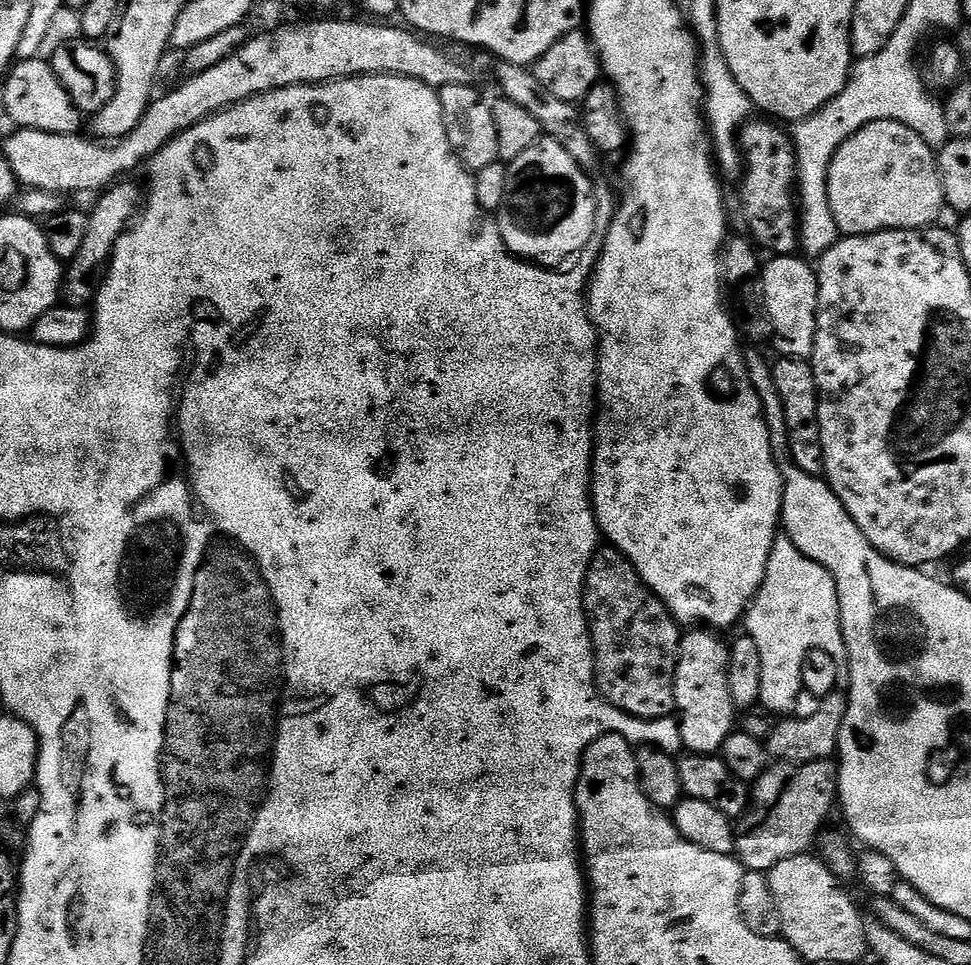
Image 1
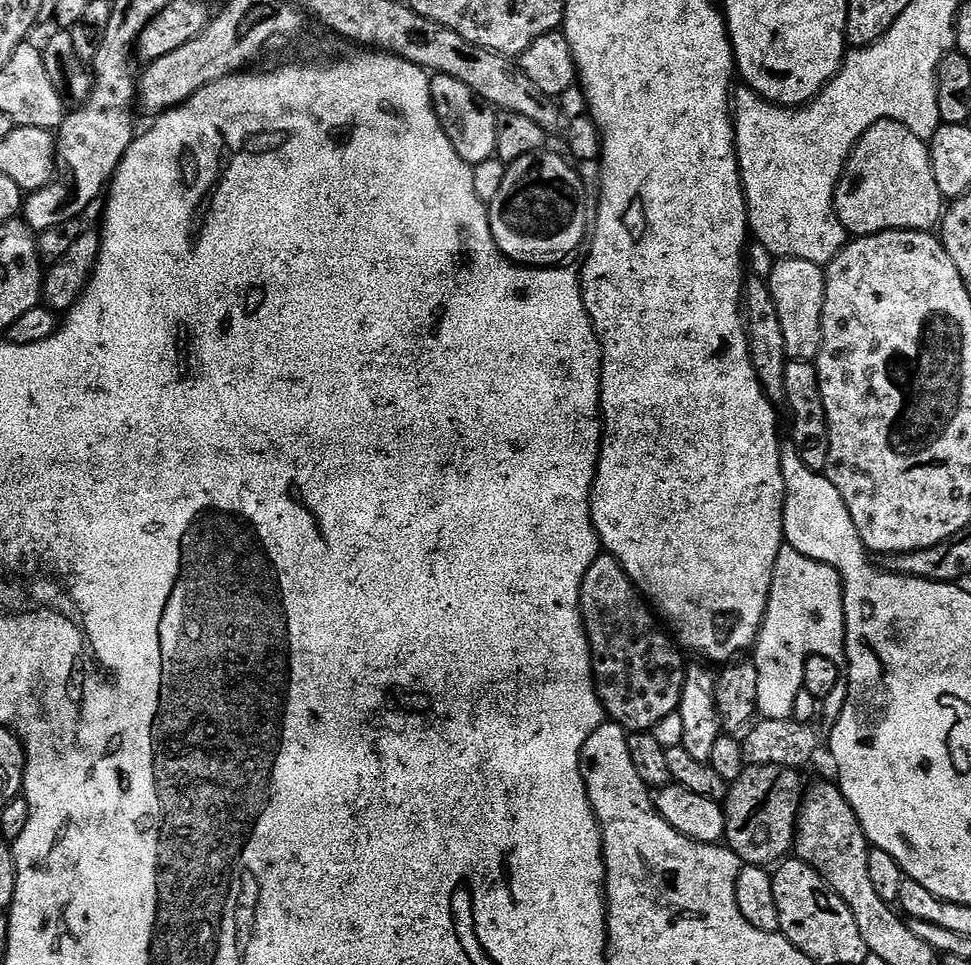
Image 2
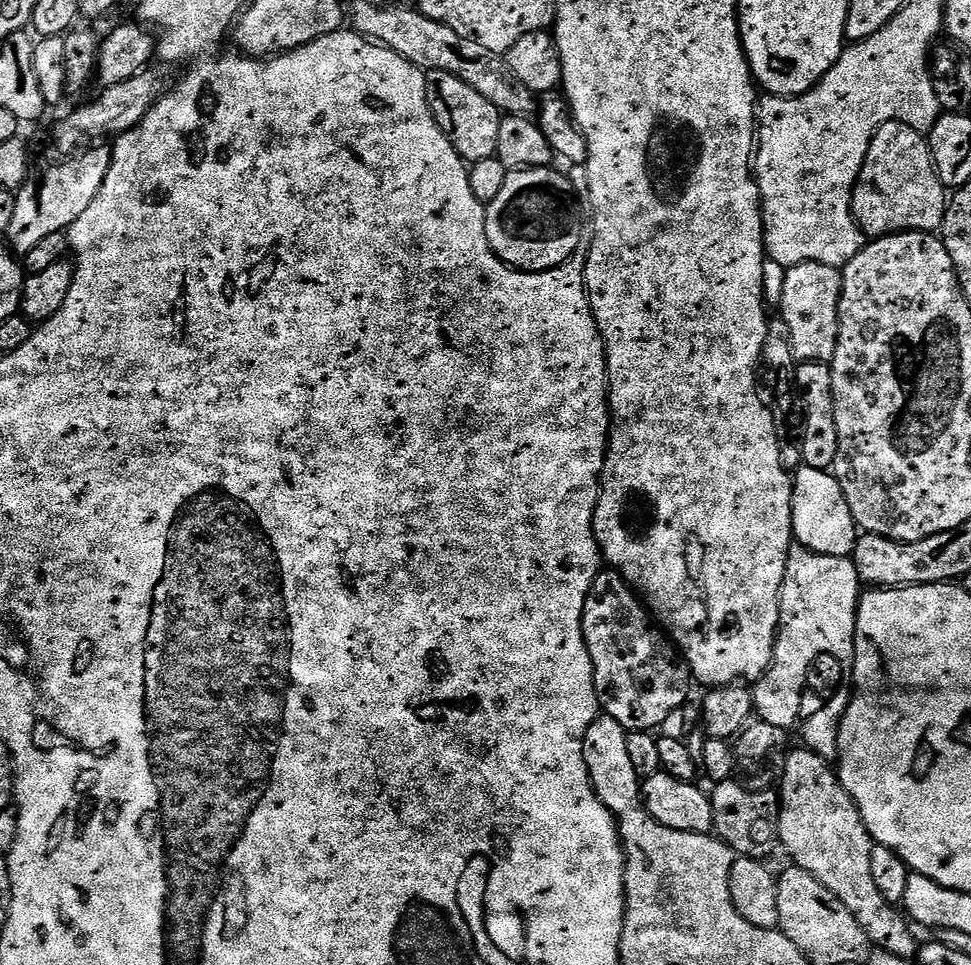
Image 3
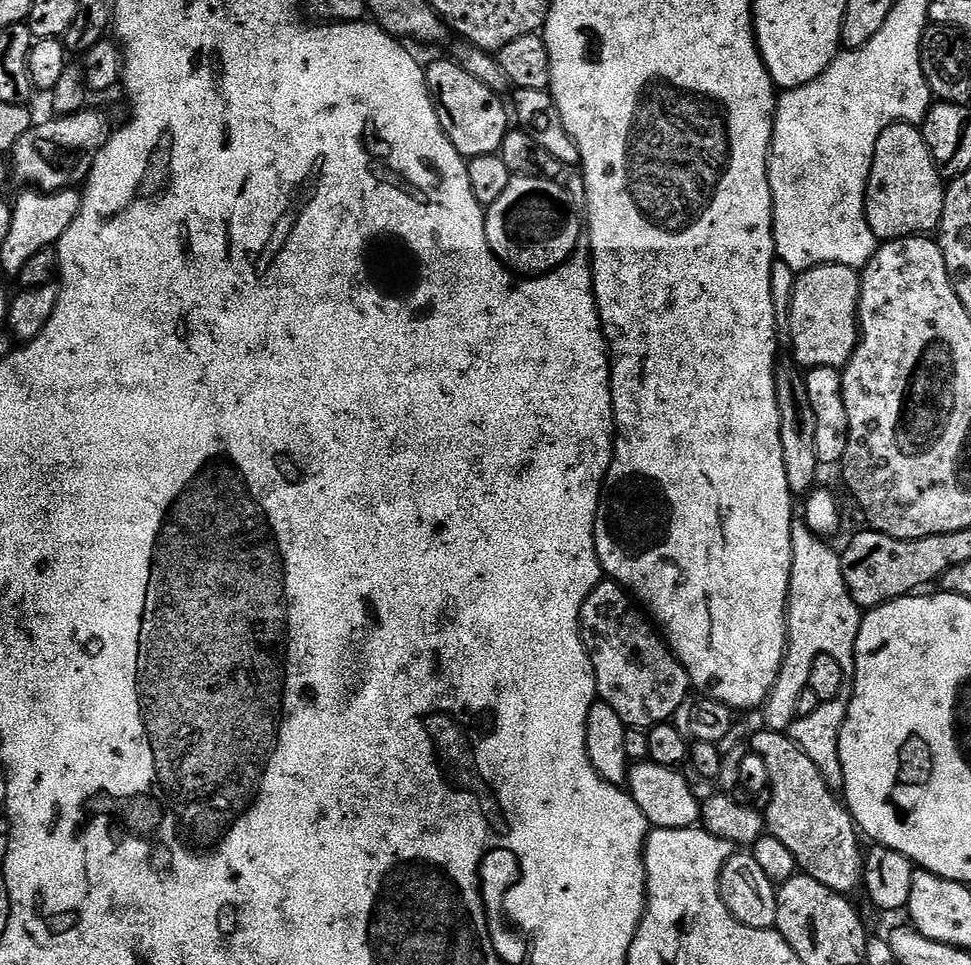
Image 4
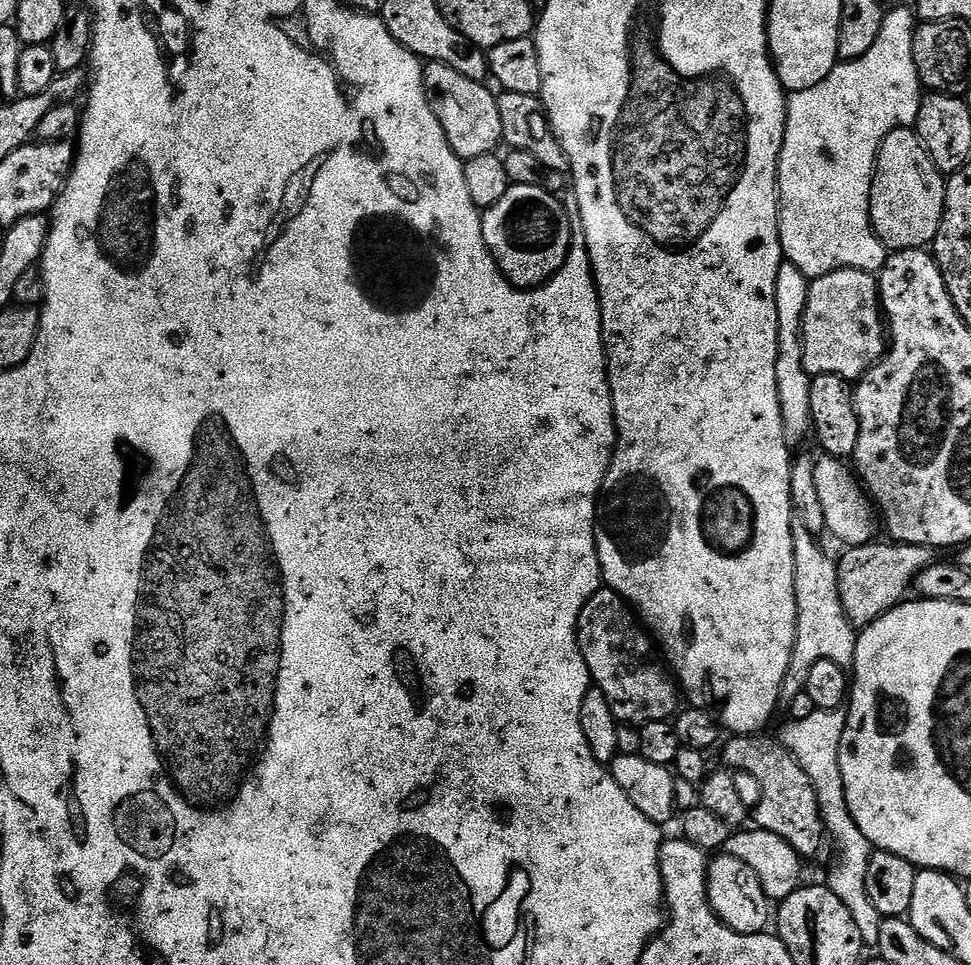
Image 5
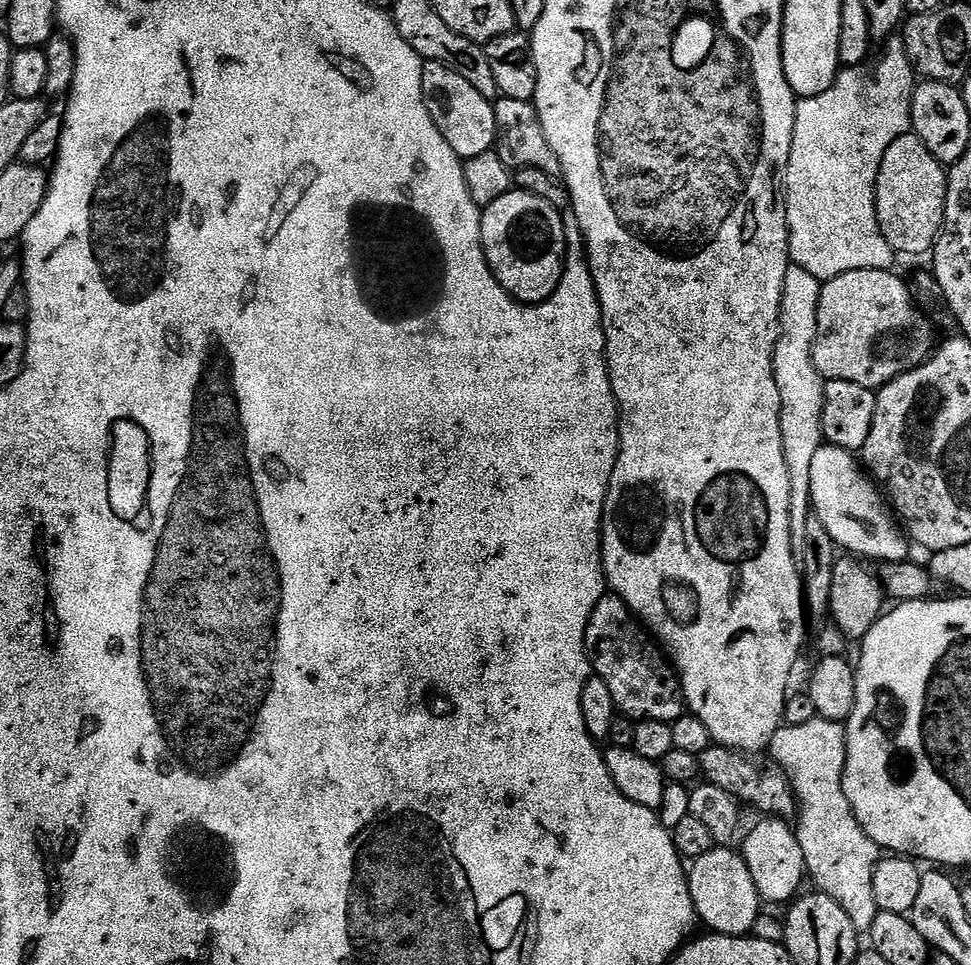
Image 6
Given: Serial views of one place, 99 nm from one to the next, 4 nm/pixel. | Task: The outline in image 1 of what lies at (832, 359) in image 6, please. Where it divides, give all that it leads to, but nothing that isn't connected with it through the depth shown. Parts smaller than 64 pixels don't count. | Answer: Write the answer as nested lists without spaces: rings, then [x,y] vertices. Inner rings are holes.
[[[773,255],[772,260],[763,265],[760,284],[764,288],[762,307],[768,314],[768,320],[772,324],[772,336],[776,340],[776,348],[779,355],[784,358],[808,358],[811,357],[816,341],[816,327],[818,326],[818,278],[815,267],[807,259],[799,260],[799,255],[790,256]]]

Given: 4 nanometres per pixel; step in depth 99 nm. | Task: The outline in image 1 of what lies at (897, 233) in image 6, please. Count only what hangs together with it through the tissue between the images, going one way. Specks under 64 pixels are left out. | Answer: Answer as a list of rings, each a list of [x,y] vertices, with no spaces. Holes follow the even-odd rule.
[[[893,120],[870,122],[842,142],[830,162],[828,197],[834,222],[844,236],[865,236],[871,232],[887,232],[890,228],[919,230],[935,225],[940,211],[946,208],[937,153],[910,126]]]

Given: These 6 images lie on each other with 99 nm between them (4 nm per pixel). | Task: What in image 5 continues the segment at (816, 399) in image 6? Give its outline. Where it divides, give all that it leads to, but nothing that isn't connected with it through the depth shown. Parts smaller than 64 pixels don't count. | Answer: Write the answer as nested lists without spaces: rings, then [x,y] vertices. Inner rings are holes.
[[[787,262],[780,265],[776,283],[776,305],[778,306],[778,334],[780,335],[780,353],[778,354],[778,398],[782,406],[784,434],[789,441],[796,442],[813,431],[812,399],[810,386],[812,377],[804,369],[801,360],[804,341],[800,335],[800,322],[804,319],[806,298],[808,297],[809,277],[798,270],[798,266]]]

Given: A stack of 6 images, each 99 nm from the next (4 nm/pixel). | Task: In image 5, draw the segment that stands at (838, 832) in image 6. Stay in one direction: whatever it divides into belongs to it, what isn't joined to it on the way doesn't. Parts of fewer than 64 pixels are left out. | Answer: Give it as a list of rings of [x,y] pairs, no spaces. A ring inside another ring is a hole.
[[[839,708],[834,711],[813,709],[811,715],[806,718],[789,721],[781,734],[778,734],[778,738],[784,748],[796,757],[807,777],[810,778],[815,796],[818,798],[820,816],[823,818],[825,831],[831,843],[832,840],[834,842],[837,859],[830,870],[828,880],[826,879],[827,887],[832,893],[838,895],[842,904],[850,910],[865,947],[874,948],[878,942],[882,918],[873,908],[873,904],[869,902],[869,896],[866,894],[866,866],[869,864],[872,847],[865,835],[858,830],[857,824],[853,822],[852,816],[849,814],[840,768],[840,746],[846,720],[847,713],[843,709]]]

